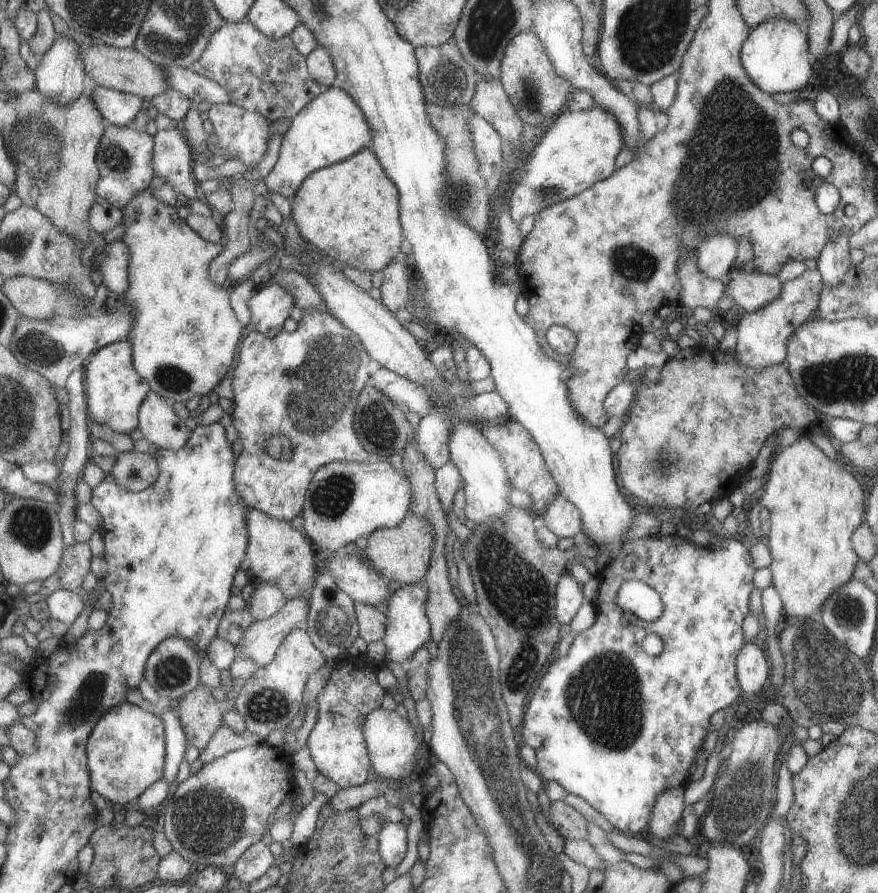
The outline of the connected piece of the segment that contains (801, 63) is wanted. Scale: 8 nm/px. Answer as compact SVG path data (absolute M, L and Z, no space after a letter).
M769 19L750 29L740 48L740 63L747 76L767 94L805 89L811 80L804 28L785 19Z

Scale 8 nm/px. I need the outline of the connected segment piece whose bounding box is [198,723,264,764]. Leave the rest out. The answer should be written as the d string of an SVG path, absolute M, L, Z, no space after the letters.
M221 723L217 730L211 735L209 742L205 748L200 751L199 760L203 764L212 761L214 758L223 756L229 751L236 751L237 749L253 746L257 743L261 744L264 740L260 739L257 735L250 733L247 729L242 733L233 732L228 726Z

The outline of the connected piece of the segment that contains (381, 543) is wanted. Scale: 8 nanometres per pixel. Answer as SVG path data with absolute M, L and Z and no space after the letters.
M407 512L397 526L380 528L368 534L366 547L360 556L388 581L413 585L425 578L432 555L432 542L433 535L425 519Z

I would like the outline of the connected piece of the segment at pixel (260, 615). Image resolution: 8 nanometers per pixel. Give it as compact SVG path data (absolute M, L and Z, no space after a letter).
M273 585L257 586L247 601L244 608L252 614L255 621L260 621L273 616L284 605L284 594Z

